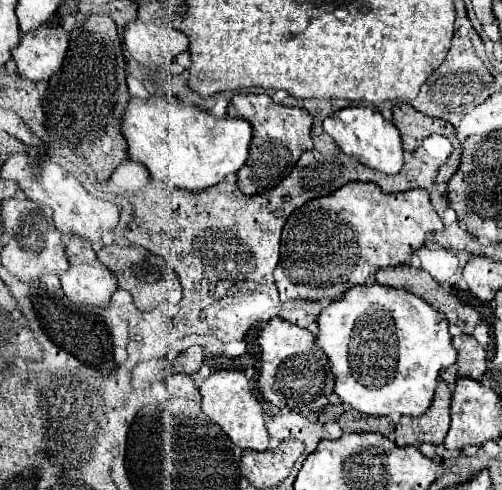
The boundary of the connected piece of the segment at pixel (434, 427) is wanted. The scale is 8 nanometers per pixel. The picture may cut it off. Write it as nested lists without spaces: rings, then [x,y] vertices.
[[[440,382],[432,400],[432,406],[426,410],[424,416],[412,418],[402,416],[396,424],[396,438],[398,446],[422,446],[434,444],[442,446],[444,438],[450,428],[450,398],[452,390],[446,382]]]

